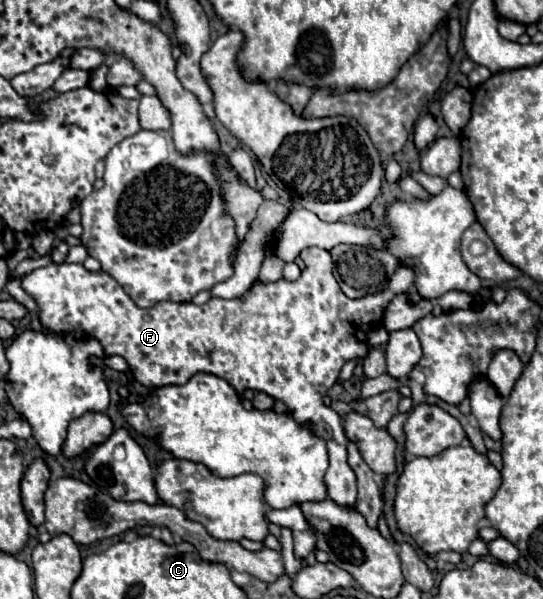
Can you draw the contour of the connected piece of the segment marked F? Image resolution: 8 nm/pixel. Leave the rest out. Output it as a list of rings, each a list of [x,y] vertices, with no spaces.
[[[305,248],[303,250],[305,270],[301,278],[295,282],[277,280],[271,284],[255,282],[253,288],[237,300],[223,300],[211,298],[207,304],[195,306],[191,302],[159,302],[153,308],[139,308],[135,302],[125,294],[125,290],[105,272],[89,272],[83,264],[49,264],[37,268],[21,280],[23,290],[37,302],[39,306],[39,322],[55,334],[69,334],[73,332],[79,336],[89,336],[99,340],[105,354],[119,354],[127,360],[129,368],[135,374],[135,380],[147,388],[159,388],[169,384],[185,384],[197,372],[215,374],[225,378],[237,392],[245,388],[265,392],[275,400],[287,404],[291,416],[299,420],[299,424],[311,424],[319,436],[327,442],[329,450],[329,470],[325,472],[327,496],[343,506],[355,506],[357,500],[357,484],[355,472],[347,464],[347,438],[343,432],[343,424],[337,412],[323,404],[323,396],[335,384],[339,370],[345,362],[355,358],[365,358],[369,352],[367,332],[373,326],[383,324],[383,312],[387,304],[401,292],[413,284],[415,274],[407,266],[399,266],[395,276],[387,282],[383,292],[375,292],[371,296],[363,296],[359,300],[351,300],[339,288],[333,270],[331,270],[331,254],[321,248]]]

